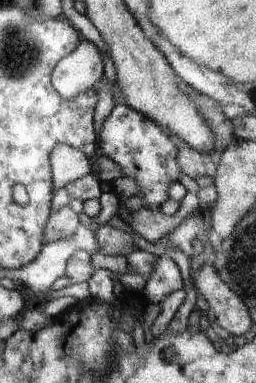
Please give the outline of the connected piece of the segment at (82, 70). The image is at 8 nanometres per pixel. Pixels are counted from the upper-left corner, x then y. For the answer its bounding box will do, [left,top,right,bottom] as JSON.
[51,38,104,98]

